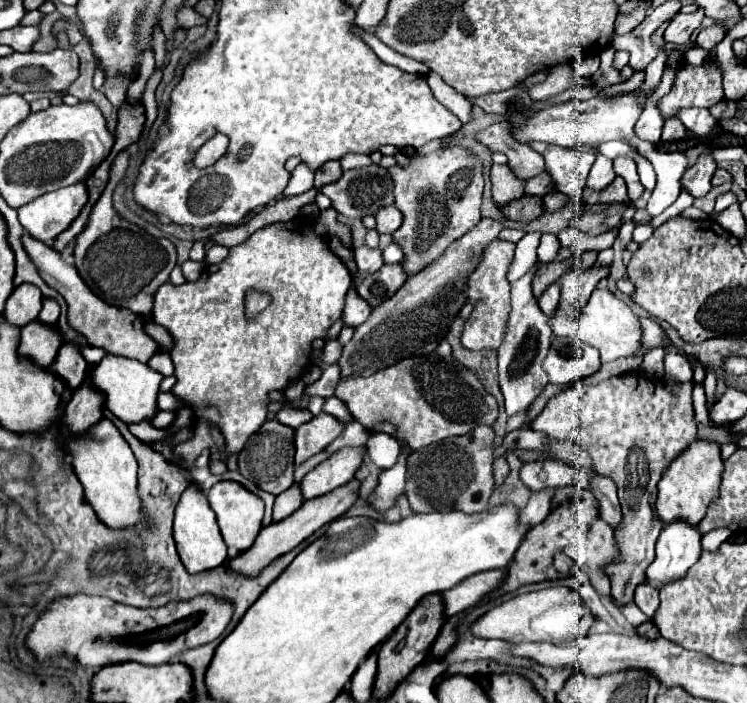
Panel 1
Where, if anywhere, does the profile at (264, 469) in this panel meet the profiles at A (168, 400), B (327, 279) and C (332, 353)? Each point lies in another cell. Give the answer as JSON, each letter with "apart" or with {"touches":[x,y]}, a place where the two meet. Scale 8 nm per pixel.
{"A":"apart","B":{"touches":[251,435]},"C":"apart"}

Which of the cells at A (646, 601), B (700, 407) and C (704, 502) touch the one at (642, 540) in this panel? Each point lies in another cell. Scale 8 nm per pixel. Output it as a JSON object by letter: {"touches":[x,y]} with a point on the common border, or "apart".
{"A":{"touches":[635,587]},"B":{"touches":[692,403]},"C":{"touches":[658,482]}}

